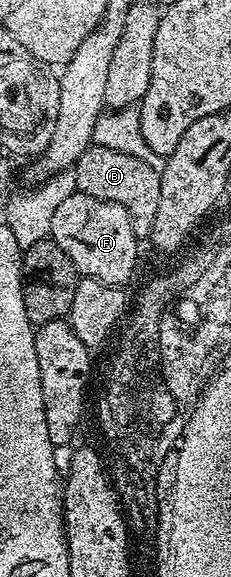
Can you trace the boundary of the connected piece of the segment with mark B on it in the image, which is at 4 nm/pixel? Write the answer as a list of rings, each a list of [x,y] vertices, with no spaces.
[[[90,146],[81,153],[73,168],[75,173],[75,189],[85,193],[89,197],[97,197],[101,201],[113,201],[129,213],[129,221],[133,225],[133,233],[141,241],[146,240],[146,233],[153,226],[153,217],[157,217],[157,200],[161,197],[161,184],[157,181],[158,173],[149,169],[145,161],[138,157],[129,157],[129,153],[117,153],[117,149],[105,149],[104,147]]]

